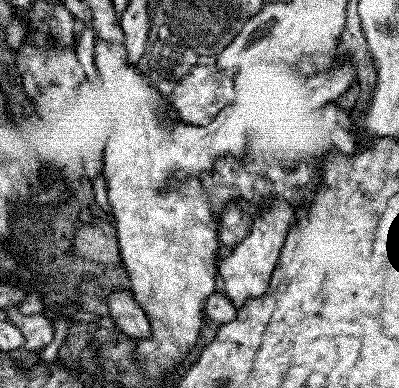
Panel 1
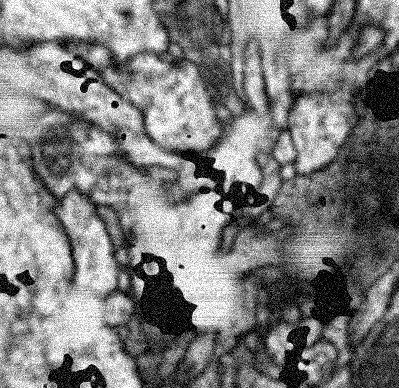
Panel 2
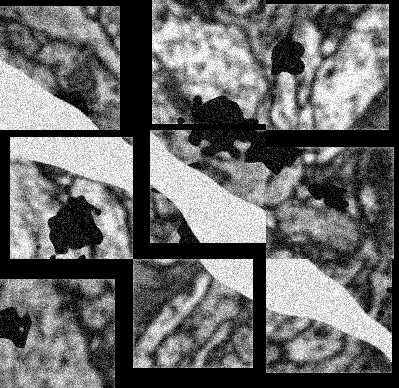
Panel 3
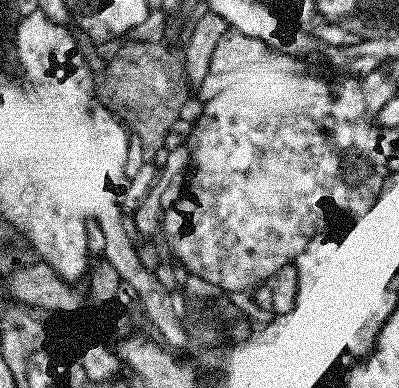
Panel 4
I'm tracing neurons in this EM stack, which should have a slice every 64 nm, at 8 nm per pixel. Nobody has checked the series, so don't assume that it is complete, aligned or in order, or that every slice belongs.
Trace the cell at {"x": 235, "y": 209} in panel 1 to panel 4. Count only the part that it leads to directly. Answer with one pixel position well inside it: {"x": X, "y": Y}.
{"x": 283, "y": 285}

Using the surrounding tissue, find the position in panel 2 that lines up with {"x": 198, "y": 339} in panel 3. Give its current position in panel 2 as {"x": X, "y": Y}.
{"x": 215, "y": 354}

